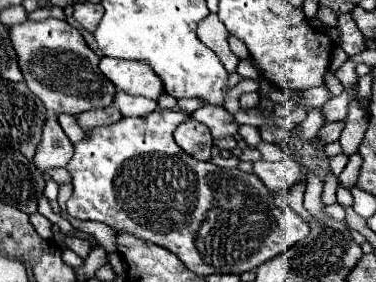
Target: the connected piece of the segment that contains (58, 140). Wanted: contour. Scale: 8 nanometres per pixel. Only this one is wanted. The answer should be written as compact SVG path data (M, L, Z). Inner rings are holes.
M49 114L43 126L43 136L35 152L35 166L49 176L49 170L65 166L73 156L73 144L67 140L65 132L57 124L55 116Z

